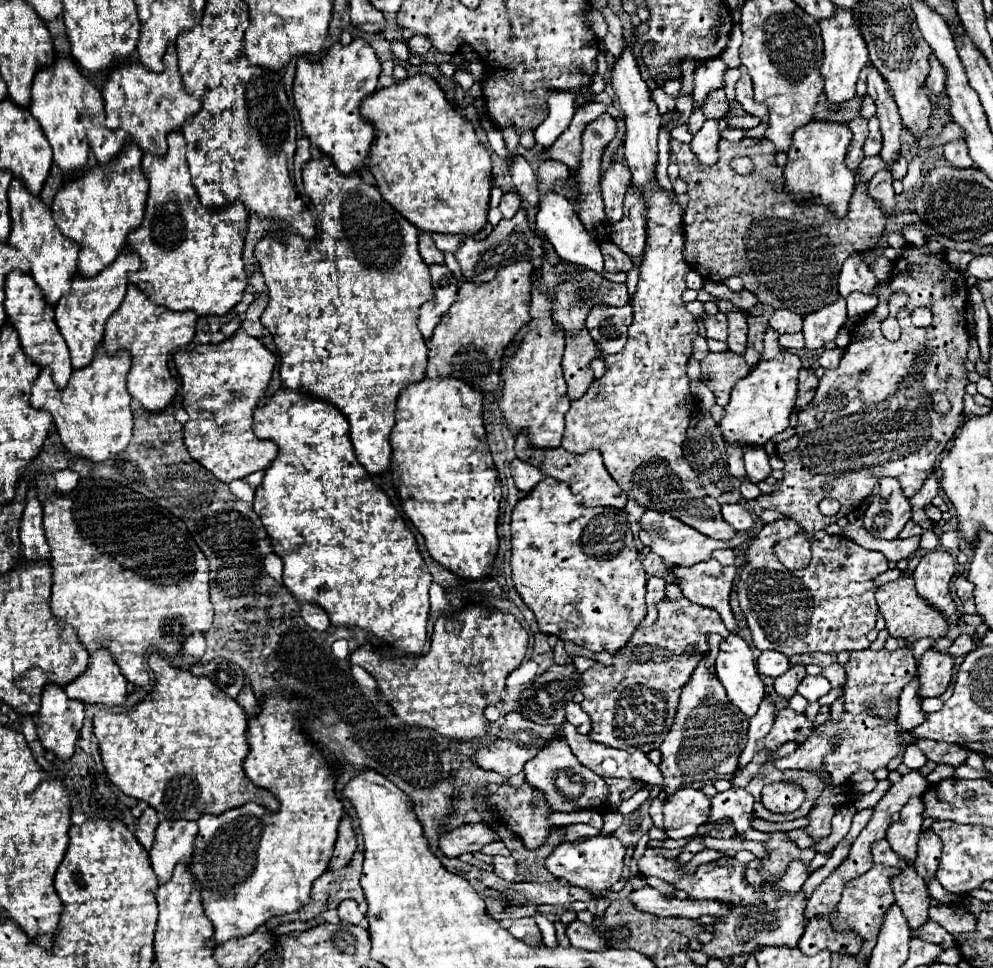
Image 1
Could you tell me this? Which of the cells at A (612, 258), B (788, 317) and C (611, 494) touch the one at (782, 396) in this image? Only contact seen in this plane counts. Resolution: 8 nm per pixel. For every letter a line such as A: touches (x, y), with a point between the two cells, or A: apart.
A: apart
B: touches (775, 329)
C: apart

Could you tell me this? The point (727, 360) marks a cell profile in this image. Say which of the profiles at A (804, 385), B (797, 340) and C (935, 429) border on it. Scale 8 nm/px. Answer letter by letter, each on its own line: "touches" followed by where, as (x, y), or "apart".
A: apart
B: apart
C: apart

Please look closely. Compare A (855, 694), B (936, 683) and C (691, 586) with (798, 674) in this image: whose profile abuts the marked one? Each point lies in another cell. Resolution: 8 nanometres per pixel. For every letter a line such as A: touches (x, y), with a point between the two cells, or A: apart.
A: apart
B: apart
C: apart

